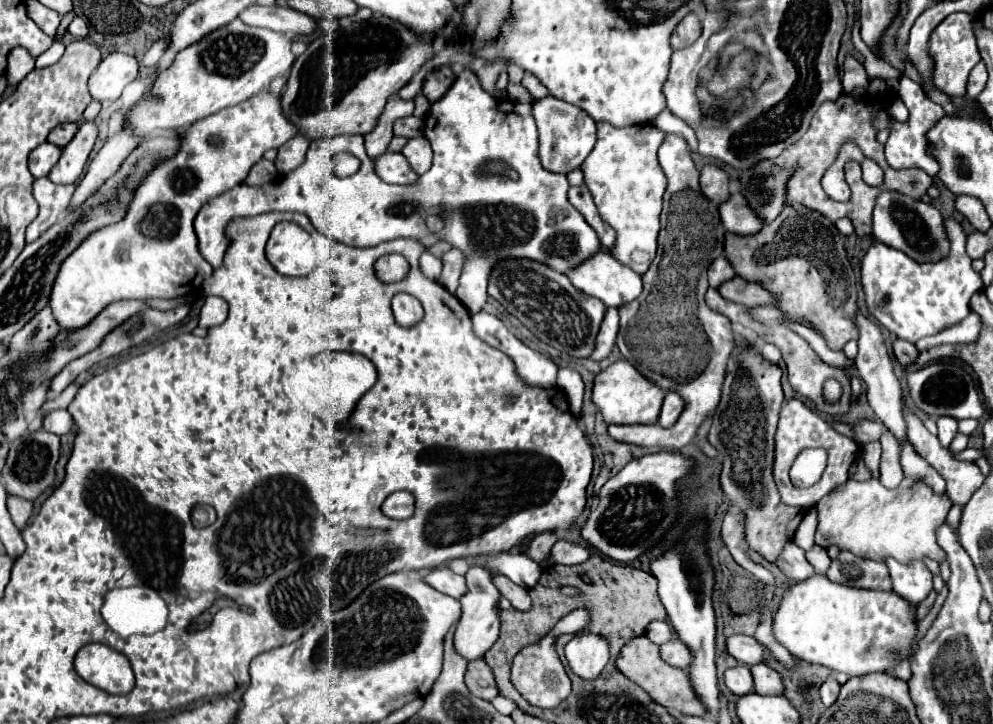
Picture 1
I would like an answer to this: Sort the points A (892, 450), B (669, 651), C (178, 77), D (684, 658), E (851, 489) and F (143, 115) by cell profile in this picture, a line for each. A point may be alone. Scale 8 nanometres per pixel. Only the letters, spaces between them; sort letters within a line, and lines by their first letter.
A
B D
C F
E

